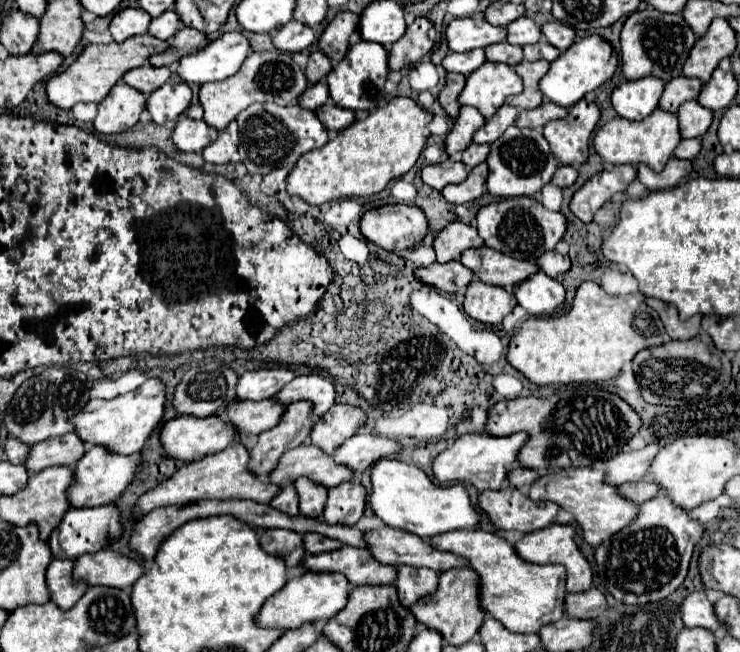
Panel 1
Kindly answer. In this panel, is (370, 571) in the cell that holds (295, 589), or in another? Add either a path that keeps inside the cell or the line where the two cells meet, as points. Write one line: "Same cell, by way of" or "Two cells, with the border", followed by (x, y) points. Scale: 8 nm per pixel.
Two cells, with the border (302, 570), (321, 572), (322, 574), (324, 572), (339, 572), (345, 576), (345, 579), (348, 579), (352, 588)

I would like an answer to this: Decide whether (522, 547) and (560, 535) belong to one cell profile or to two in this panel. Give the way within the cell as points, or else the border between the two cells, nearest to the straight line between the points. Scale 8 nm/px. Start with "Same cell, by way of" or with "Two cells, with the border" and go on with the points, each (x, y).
Same cell, by way of (534, 549)

